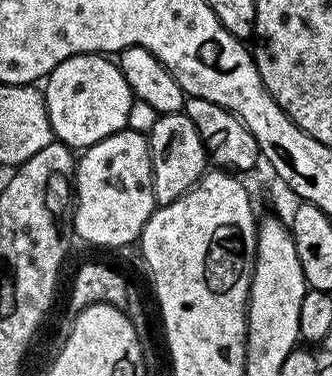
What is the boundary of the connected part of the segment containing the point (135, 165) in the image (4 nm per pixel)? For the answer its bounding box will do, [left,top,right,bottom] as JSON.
[71,130,157,248]

